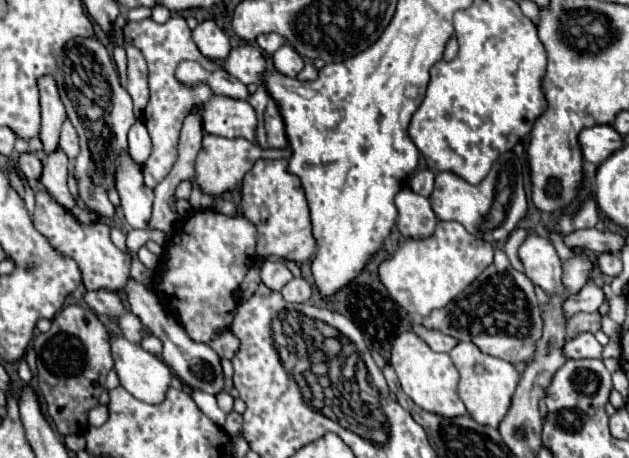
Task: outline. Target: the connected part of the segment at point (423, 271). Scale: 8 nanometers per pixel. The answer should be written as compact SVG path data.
M438 221L436 231L430 237L424 239L414 239L414 237L402 237L394 255L390 259L384 259L378 267L380 281L392 295L392 299L404 307L410 315L416 317L428 317L434 309L442 309L448 305L454 297L458 297L490 263L492 263L494 251L492 245L480 237L474 237L464 229L464 225L456 221Z

